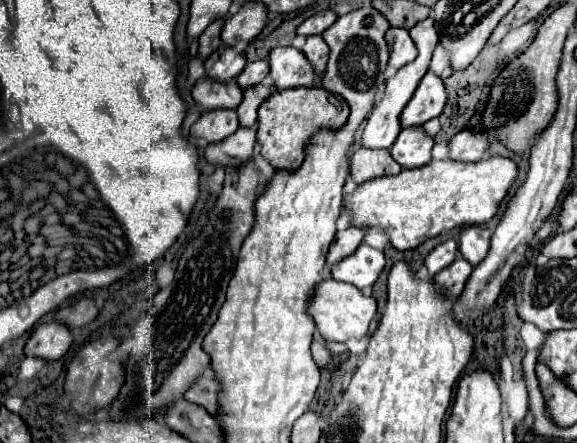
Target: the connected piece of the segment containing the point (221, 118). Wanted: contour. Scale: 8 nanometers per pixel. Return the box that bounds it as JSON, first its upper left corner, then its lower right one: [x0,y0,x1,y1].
[190,110,238,144]

